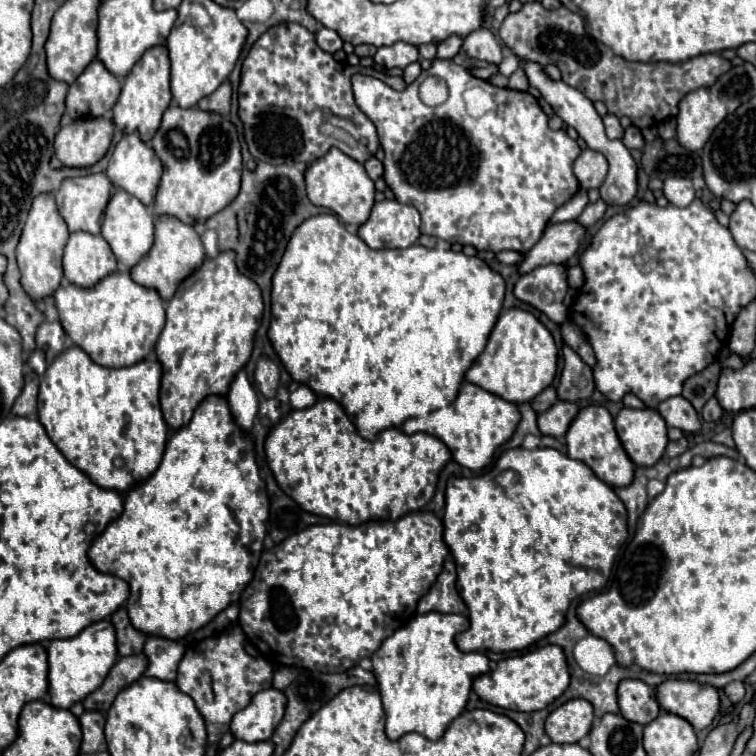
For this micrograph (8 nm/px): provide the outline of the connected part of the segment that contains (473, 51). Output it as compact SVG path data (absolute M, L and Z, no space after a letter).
M485 27L473 31L465 37L463 49L471 59L479 59L479 61L487 61L487 63L499 63L503 59L501 45L499 45L495 33Z

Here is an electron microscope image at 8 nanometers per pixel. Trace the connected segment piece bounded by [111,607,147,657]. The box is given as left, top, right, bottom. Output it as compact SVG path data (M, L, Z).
M125 607L117 609L113 615L111 615L111 623L115 627L115 635L117 635L117 651L121 657L129 657L129 655L139 655L143 651L143 645L145 645L145 635L139 633L137 629L131 627L129 623L129 617L127 617L127 611Z

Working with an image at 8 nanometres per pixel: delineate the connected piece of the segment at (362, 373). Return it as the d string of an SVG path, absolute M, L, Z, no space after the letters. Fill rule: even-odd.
M331 213L315 215L305 219L291 235L285 253L273 273L273 287L271 287L271 325L269 325L269 339L273 343L273 349L277 351L281 363L291 373L291 377L311 387L321 397L335 399L345 413L349 415L351 423L355 425L357 433L365 439L371 439L375 433L399 427L409 417L422 417L430 415L433 411L449 407L449 403L455 399L455 393L459 391L459 385L463 383L465 371L471 367L475 357L485 349L487 345L487 333L493 329L499 311L503 307L505 297L505 281L499 273L491 271L485 261L479 257L469 257L465 253L455 251L443 251L443 249L427 249L423 245L411 245L407 249L371 249L367 247L357 235L349 233L345 225Z

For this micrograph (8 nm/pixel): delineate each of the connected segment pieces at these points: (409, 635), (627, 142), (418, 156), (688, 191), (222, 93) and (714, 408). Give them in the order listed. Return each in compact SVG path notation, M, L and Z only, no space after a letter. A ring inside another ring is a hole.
M425 613L417 615L409 625L397 629L383 645L371 655L373 675L377 679L379 693L383 697L385 709L385 733L391 741L399 739L405 733L419 733L427 739L439 739L447 725L465 709L471 683L475 677L489 671L489 659L483 653L463 653L455 647L455 635L465 631L469 619L465 615L445 615L445 613Z
M629 125L627 129L625 129L625 135L623 135L623 145L627 147L627 149L641 149L643 145L645 145L645 139L643 139L643 135L641 135L641 131L635 127L635 125Z
M433 59L431 67L425 69L405 91L393 91L375 77L353 75L353 93L359 109L377 127L385 151L385 183L399 203L413 205L421 213L421 233L425 235L449 243L473 245L479 251L527 253L543 235L555 209L579 189L573 161L579 157L581 149L563 129L553 131L549 127L547 115L537 105L535 97L523 91L499 89L488 80L475 79L465 67L451 59ZM427 75L445 79L449 87L449 99L437 107L425 105L417 93Z
M669 177L663 183L663 195L677 207L687 207L695 199L695 189L687 177Z
M227 81L223 85L219 85L219 89L215 93L211 93L209 97L203 97L197 103L197 107L201 111L219 113L219 115L227 115L229 113L229 105L231 105L231 85Z
M713 397L713 399L709 399L709 401L705 403L703 411L701 411L703 421L719 421L719 419L721 419L721 415L723 415L723 409L721 409L721 405L717 403L717 399L715 399L715 397Z

